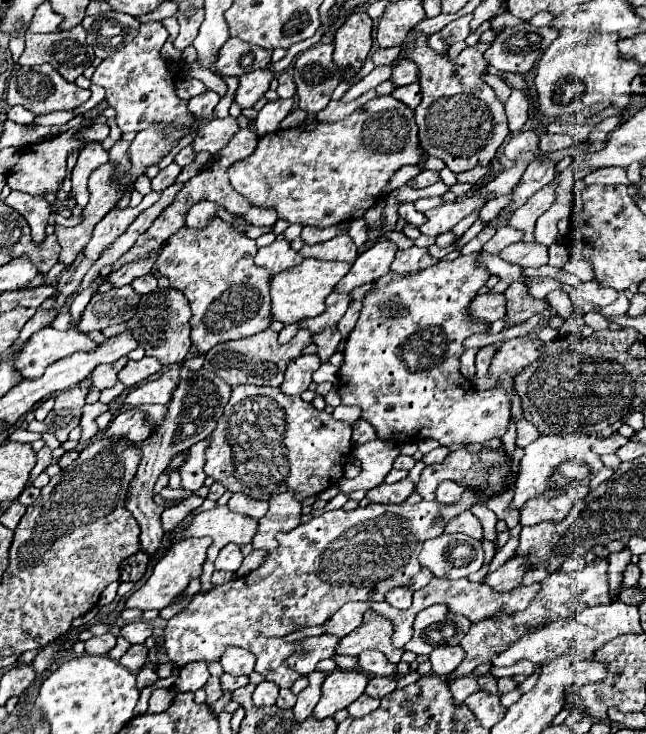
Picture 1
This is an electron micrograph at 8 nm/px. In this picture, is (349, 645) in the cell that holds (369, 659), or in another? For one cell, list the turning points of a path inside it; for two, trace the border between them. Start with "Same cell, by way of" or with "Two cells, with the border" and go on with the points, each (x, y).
Two cells, with the border (357, 657), (364, 650), (381, 650), (386, 655), (388, 662), (391, 662), (392, 664), (396, 665)

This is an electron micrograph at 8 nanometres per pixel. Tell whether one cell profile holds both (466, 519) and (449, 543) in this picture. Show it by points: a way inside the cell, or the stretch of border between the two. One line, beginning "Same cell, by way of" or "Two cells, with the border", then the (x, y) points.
Two cells, with the border (444, 533), (462, 533), (468, 535), (469, 537), (475, 538), (476, 540), (481, 541)

